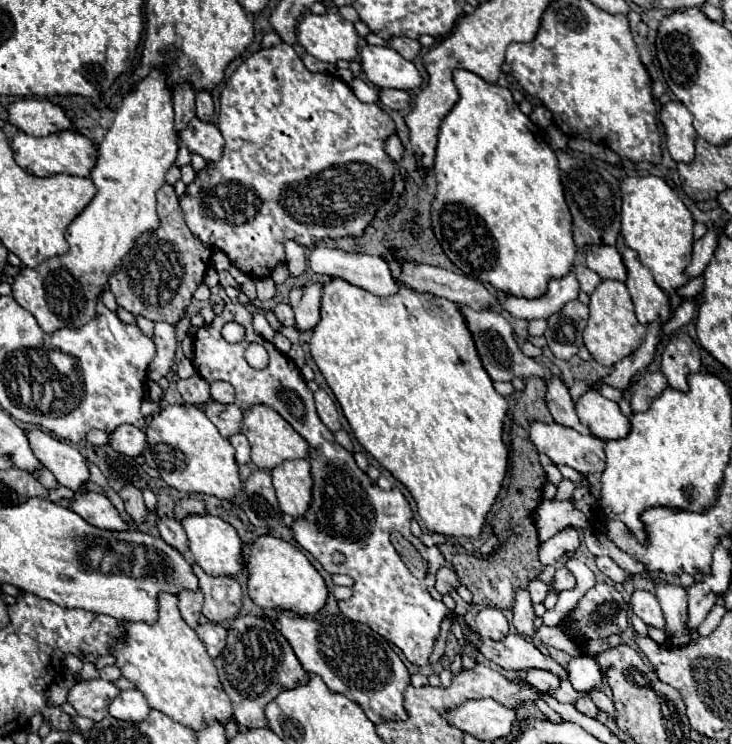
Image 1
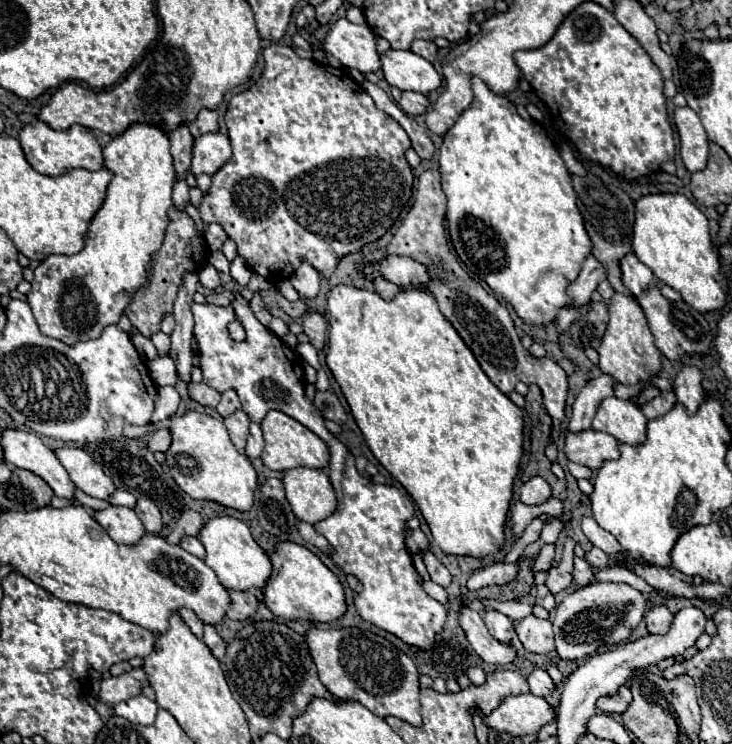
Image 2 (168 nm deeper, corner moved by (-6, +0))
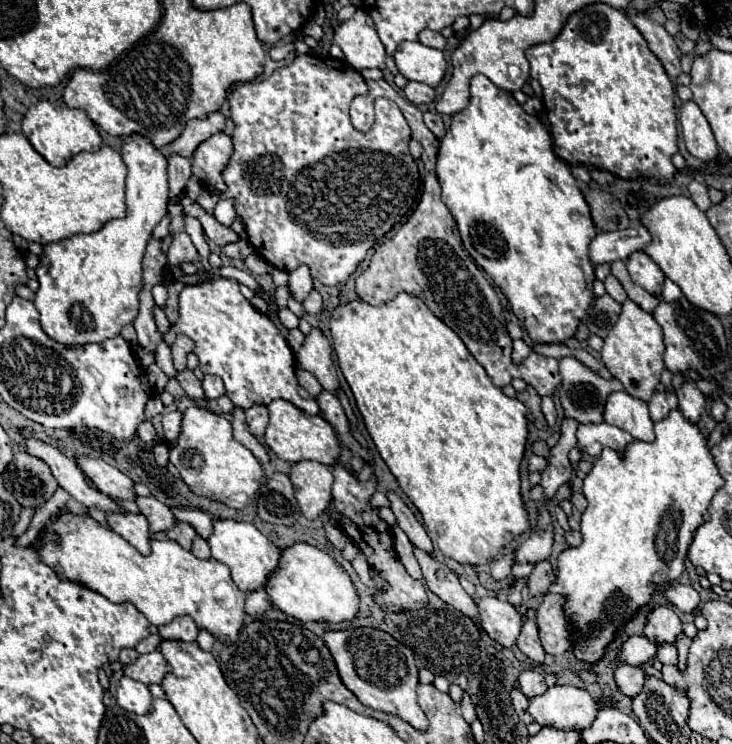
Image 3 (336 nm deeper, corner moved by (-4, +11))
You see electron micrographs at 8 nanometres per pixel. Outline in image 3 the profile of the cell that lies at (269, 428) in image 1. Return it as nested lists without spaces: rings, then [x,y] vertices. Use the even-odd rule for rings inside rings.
[[[273,400],[269,406],[269,426],[265,432],[267,446],[287,462],[301,462],[301,460],[317,460],[325,466],[333,466],[339,458],[341,446],[329,422],[321,416],[311,416],[287,400]]]

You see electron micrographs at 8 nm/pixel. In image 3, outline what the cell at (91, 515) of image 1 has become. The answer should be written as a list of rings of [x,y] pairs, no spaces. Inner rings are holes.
[[[107,514],[109,528],[123,536],[131,546],[135,546],[143,556],[151,554],[151,532],[147,518],[143,514]]]

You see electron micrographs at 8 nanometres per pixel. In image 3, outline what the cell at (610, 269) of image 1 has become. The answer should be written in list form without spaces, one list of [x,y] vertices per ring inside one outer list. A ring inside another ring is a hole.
[[[635,252],[633,256],[629,256],[627,270],[635,284],[639,284],[641,288],[645,288],[651,294],[661,294],[665,274],[645,252]]]

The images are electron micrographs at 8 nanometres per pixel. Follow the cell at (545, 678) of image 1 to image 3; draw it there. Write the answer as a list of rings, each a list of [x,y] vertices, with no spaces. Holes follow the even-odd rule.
[[[527,670],[527,672],[521,672],[521,676],[519,676],[519,690],[527,698],[535,698],[535,696],[541,696],[547,690],[547,684],[545,684],[545,678],[539,672]]]

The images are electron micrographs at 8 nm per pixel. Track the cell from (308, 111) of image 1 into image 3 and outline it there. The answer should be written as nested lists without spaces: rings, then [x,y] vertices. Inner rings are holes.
[[[299,54],[299,56],[295,56],[295,60],[289,66],[275,70],[269,78],[241,84],[229,96],[231,118],[235,122],[235,132],[233,132],[235,152],[233,152],[225,172],[223,172],[223,180],[227,184],[227,190],[221,192],[221,198],[235,198],[235,210],[239,216],[243,216],[245,230],[249,234],[249,244],[255,248],[255,252],[261,258],[265,258],[269,264],[273,264],[275,268],[285,270],[285,272],[291,272],[303,264],[309,268],[311,276],[315,280],[319,280],[323,286],[339,286],[339,284],[345,284],[353,276],[353,272],[365,260],[367,252],[375,246],[375,242],[381,240],[397,222],[401,222],[413,210],[417,194],[419,194],[419,186],[421,186],[417,164],[409,154],[411,128],[409,128],[407,120],[403,118],[401,110],[397,108],[397,104],[393,104],[393,100],[389,100],[389,98],[375,100],[375,124],[369,132],[357,132],[351,126],[349,104],[355,96],[361,96],[361,94],[363,96],[367,94],[367,84],[363,80],[363,76],[357,70],[353,70],[347,62],[335,60],[335,58],[315,58],[311,54]],[[265,154],[271,154],[277,160],[265,160]]]

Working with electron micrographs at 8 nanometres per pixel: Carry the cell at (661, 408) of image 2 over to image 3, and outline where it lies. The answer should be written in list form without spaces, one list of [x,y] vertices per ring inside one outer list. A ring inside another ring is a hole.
[[[655,392],[653,398],[649,400],[649,412],[651,412],[651,420],[659,422],[663,420],[671,410],[677,410],[677,396],[675,394],[667,394],[667,392]]]

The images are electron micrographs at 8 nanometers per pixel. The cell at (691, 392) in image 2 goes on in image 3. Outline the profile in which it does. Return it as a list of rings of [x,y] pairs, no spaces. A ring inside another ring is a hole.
[[[685,382],[675,394],[679,398],[679,410],[685,416],[685,420],[691,424],[699,422],[701,412],[705,410],[705,396],[697,390],[697,386]]]

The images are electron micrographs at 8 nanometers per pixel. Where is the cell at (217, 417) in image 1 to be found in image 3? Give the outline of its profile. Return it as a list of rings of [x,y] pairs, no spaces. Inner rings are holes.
[[[235,408],[235,412],[231,416],[233,416],[233,422],[231,422],[233,424],[233,438],[237,442],[241,442],[243,446],[247,446],[261,464],[269,462],[267,448],[263,448],[263,444],[249,432],[249,426],[245,424],[245,412],[241,408]]]

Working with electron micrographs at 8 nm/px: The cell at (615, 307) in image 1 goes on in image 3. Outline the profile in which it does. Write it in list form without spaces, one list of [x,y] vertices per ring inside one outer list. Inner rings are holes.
[[[627,300],[623,302],[621,316],[609,336],[605,338],[605,344],[601,348],[601,358],[607,366],[607,370],[623,384],[625,392],[631,394],[637,400],[649,402],[659,380],[661,380],[661,370],[665,368],[663,364],[663,330],[655,322],[651,314],[641,310],[635,302]]]

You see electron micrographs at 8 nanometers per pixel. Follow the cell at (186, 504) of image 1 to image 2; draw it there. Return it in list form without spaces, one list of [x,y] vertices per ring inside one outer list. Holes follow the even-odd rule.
[[[191,509],[189,511],[183,511],[181,517],[177,519],[171,535],[167,537],[167,541],[169,543],[179,543],[179,539],[183,539],[187,535],[197,535],[199,533],[199,527],[203,527],[203,523],[205,523],[205,519],[201,517],[201,513],[191,511]]]

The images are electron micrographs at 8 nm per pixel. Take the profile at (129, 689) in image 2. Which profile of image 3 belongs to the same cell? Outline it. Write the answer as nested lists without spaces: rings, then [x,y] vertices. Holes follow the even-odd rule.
[[[159,650],[151,654],[143,654],[139,656],[137,662],[123,666],[125,676],[139,680],[143,684],[161,684],[161,680],[169,674],[169,670],[171,668]]]

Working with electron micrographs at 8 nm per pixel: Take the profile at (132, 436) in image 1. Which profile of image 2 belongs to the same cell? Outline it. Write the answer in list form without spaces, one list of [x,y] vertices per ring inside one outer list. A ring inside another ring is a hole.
[[[159,429],[159,431],[153,431],[149,435],[149,441],[147,441],[147,449],[151,453],[157,453],[157,451],[167,451],[171,443],[171,435],[169,435],[169,429]]]

